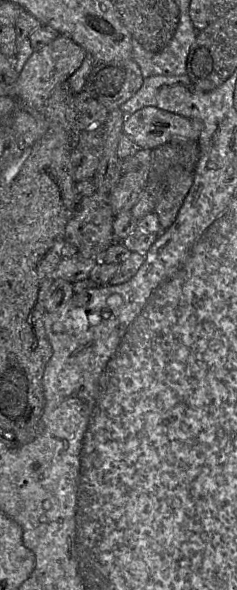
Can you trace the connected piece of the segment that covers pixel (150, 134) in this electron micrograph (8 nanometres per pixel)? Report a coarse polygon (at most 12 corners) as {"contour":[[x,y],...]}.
{"contour":[[146,106],[125,118],[137,148],[197,141],[202,121]]}

